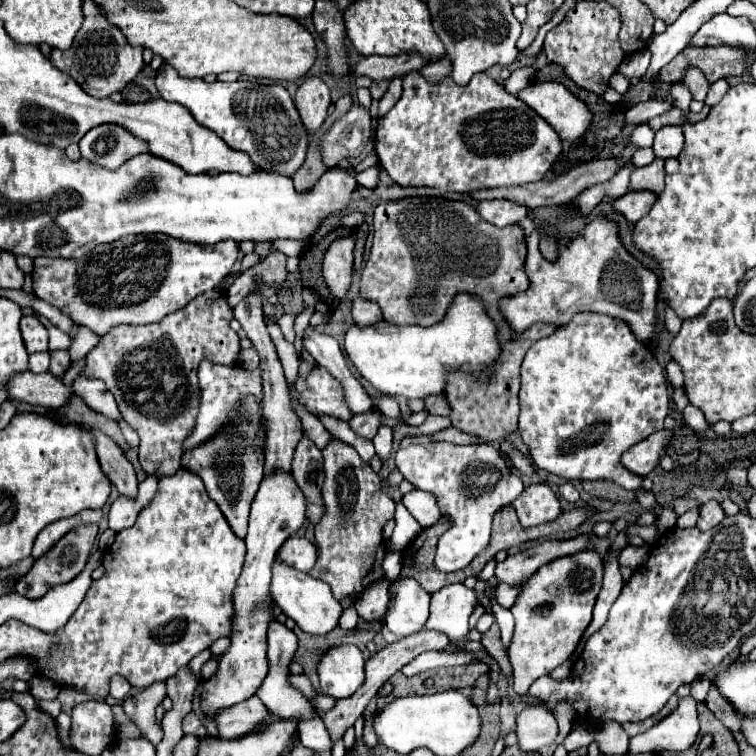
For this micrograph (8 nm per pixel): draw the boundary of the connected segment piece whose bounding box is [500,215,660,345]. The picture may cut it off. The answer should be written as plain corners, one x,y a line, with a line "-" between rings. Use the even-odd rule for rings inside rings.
606,215
594,217
588,225
584,225
576,235
564,235
558,237
558,255
554,261
548,261
540,251
540,231
534,229
526,237
528,255
526,255
526,275
530,279
530,287
522,293
508,295
500,299
500,313
508,321
510,329
514,331
514,337
520,337
530,325
534,323
548,323
562,327
566,325
574,315
578,313
604,313
608,317
622,319
634,337
642,341
644,345
656,343
656,305
658,305
658,293
660,293
660,281
658,275
648,269
644,263
640,263
634,255
626,251
622,245
622,239
618,235
618,223
610,221

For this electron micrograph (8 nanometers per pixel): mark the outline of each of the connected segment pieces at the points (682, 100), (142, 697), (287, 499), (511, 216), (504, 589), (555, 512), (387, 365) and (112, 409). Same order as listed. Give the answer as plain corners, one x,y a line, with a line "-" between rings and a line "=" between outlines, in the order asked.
682,83
672,85
672,97
676,99
676,107
680,107
685,113
689,112
690,103
693,100
692,94
=
154,683
136,695
130,695
122,701
126,717
140,729
140,735
148,739
154,747
162,741
162,727
156,719
156,707
166,697
164,683
=
274,469
264,475
260,489
252,501
250,525
246,535
246,565
242,577
238,579
238,589
234,591
234,607
238,607
238,617
234,619
234,637
230,637
230,649
220,657
218,671
212,679
204,681
202,711
208,717
222,707
240,703
256,693
258,685
268,673
266,659
266,627
272,619
272,597
270,597
270,577
272,561
282,547
282,543
292,537
306,523
306,499
298,489
290,471
=
506,199
482,201
476,209
486,221
490,221
492,225
498,225
498,227
520,223
528,215
528,209
524,205
510,201
510,199
508,201
=
496,585
496,599
500,599
500,605
510,609
510,605
514,603
514,597
520,593
518,589
510,589
510,585
=
530,485
514,503
518,519
524,527
542,525
560,515
560,503
548,485
=
458,295
446,313
446,321
430,329
416,325
400,327
390,325
388,321
380,321
370,327
352,325
346,333
344,349
360,375
380,395
406,399
424,399
426,395
442,393
448,371
486,371
500,353
496,325
482,309
482,303
466,295
=
78,375
76,381
74,381
74,393
80,395
80,399
90,407
94,409
96,413
102,413
104,417
120,423
120,411
118,411
118,405
112,397
112,393
106,389
106,385
98,379
88,379
88,377
82,377

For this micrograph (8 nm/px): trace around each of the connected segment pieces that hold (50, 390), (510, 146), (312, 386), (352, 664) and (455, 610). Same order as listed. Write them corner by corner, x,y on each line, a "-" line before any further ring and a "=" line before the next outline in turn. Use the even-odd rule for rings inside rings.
14,373
4,387
8,399
18,399
28,405
42,405
46,409
58,409
70,399
70,391
62,385
62,379
52,373
=
410,71
404,75
400,101
386,115
378,117
374,149
380,165
398,185
428,185
442,191
472,193
542,179
562,151
562,141
554,129
550,129
550,125
534,113
534,109
518,97
508,95
504,87
486,73
476,73
468,85
460,87
448,77
438,83
430,83
418,71
=
314,367
306,381
296,379
296,393
310,413
326,413
342,421
352,419
350,409
342,401
342,387
322,367
=
336,645
320,657
318,675
324,695
334,699
352,697
366,679
364,655
356,645
=
458,583
458,585
446,585
444,589
440,589
440,591
436,591
436,593
432,595
430,619
428,619
428,623
426,623
426,629
444,631
444,633
450,637
450,641
452,641
454,645
458,645
460,649
481,655
481,661
489,667
488,676
490,678
490,685
488,685
486,701
488,701
488,705
496,705
496,703
498,703
498,695
500,695
500,693
498,693
498,685
496,685
496,683
498,683
499,665
493,657
486,653
486,649
482,647
482,643
474,643
474,641
468,639
468,631
470,631
470,627
468,627
468,617
472,615
476,603
478,603
478,599
476,599
476,591
474,591
474,589
466,589
466,587
460,585
460,583

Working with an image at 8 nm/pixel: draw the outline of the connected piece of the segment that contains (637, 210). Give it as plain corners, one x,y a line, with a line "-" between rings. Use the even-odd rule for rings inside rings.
630,191
630,193
626,193
614,201
614,209
620,211
622,215
626,215
628,221
636,223
638,219
642,219
652,209
656,197
658,195
652,191

